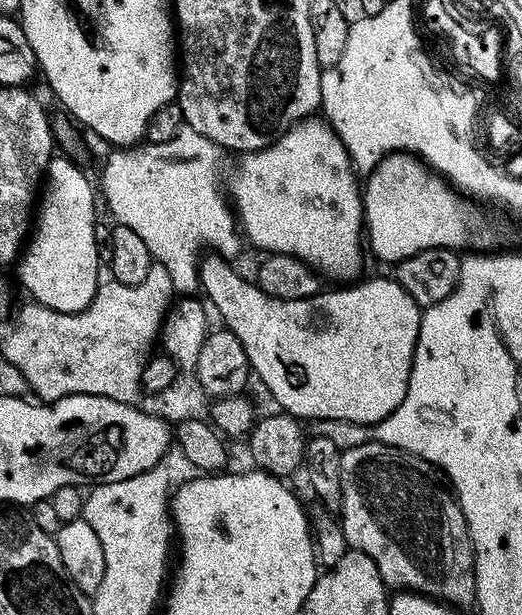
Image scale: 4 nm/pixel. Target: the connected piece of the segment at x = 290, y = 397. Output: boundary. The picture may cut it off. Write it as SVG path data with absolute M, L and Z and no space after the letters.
M210 254L214 256L206 256L202 260L202 265L198 268L198 280L202 283L201 295L214 303L214 308L218 311L218 316L223 320L225 331L236 334L236 338L240 338L240 346L244 346L244 354L248 354L248 362L252 369L253 375L262 379L264 387L270 391L270 396L279 404L277 406L283 413L289 413L293 417L297 417L302 422L315 422L320 420L343 420L344 422L360 424L365 426L373 426L379 424L384 418L388 418L388 414L392 414L396 410L396 406L400 406L400 402L404 402L404 394L408 390L408 382L410 381L410 371L412 370L412 362L414 361L414 351L416 350L416 338L420 330L420 322L422 321L423 309L419 308L417 302L412 298L412 294L408 294L398 285L397 280L387 278L387 280L362 280L351 283L349 286L338 286L335 292L319 291L317 296L305 296L299 300L287 298L285 296L270 296L258 287L253 279L245 280L242 276L234 273L234 268L229 259L221 254Z

